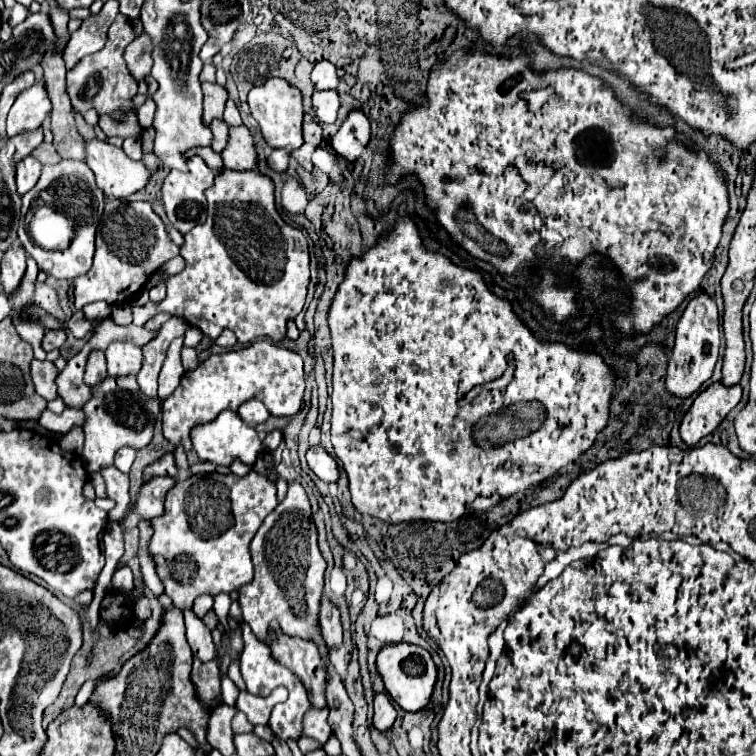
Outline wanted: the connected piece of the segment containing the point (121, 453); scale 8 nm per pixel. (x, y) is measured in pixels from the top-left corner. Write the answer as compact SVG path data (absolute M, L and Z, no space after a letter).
M120 448L116 452L116 460L114 460L114 466L120 470L120 472L130 472L130 466L136 458L136 450L134 448Z

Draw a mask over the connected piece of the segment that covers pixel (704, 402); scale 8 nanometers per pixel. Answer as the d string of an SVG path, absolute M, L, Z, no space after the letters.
M716 382L704 392L700 392L680 424L680 438L684 440L684 444L692 448L704 436L716 430L718 424L726 418L726 414L740 402L740 398L740 384L724 388L720 382Z

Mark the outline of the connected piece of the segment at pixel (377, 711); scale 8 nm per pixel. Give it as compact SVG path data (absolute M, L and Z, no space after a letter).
M376 694L374 696L374 726L380 732L388 732L396 720L396 710L386 694Z

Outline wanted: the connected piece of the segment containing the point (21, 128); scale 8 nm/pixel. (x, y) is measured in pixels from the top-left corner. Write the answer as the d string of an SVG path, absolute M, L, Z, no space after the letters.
M36 84L24 90L12 105L6 121L8 138L22 134L26 130L36 130L42 126L44 118L50 114L50 100L44 92L44 84Z

